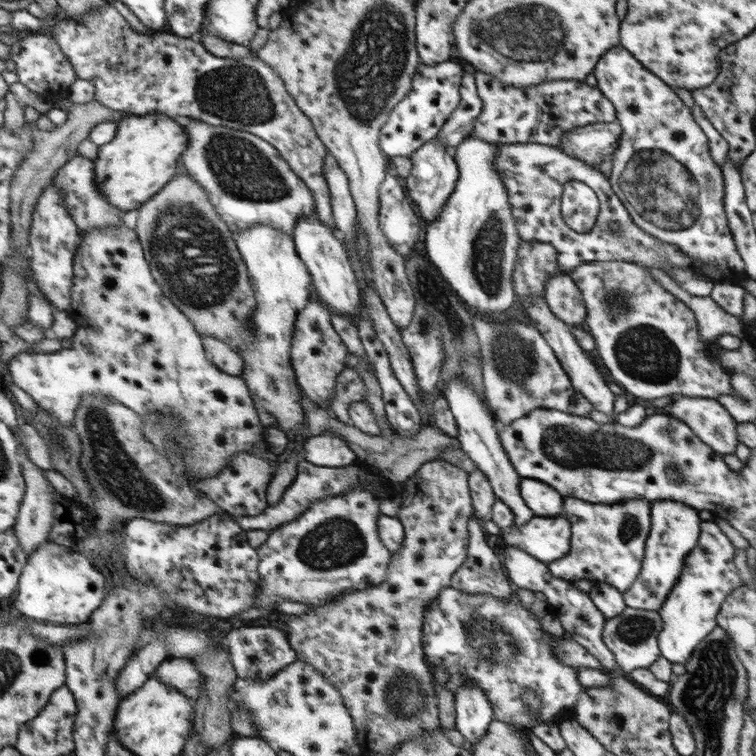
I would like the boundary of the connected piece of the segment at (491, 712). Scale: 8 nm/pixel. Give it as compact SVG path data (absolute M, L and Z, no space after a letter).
M468 680L454 694L456 729L464 736L467 746L482 740L491 722L495 720L495 708L476 682Z

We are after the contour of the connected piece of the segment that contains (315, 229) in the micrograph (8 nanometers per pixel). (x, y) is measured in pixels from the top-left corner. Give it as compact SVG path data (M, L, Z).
M304 215L295 226L294 239L300 258L303 259L304 265L312 275L312 282L315 285L313 297L326 303L332 312L349 316L352 319L352 314L358 314L360 310L359 280L356 280L355 270L348 264L346 250L342 242L334 236L332 227L329 227L317 215L314 217Z

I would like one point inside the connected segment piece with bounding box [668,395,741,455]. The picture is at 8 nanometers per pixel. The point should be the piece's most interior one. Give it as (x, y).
(708, 418)

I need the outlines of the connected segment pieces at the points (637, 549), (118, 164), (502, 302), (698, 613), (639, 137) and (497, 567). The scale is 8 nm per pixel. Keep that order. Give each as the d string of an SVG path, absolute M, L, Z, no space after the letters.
M566 498L563 516L571 521L571 550L566 557L547 564L550 573L572 583L584 579L603 582L624 594L642 569L646 539L652 525L651 511L652 504L646 500L606 505Z
M148 113L124 116L118 122L116 139L99 148L96 174L100 190L123 212L140 208L182 169L182 155L186 153L191 136L175 118L166 114Z
M470 135L457 146L453 157L459 166L459 182L440 216L427 224L424 237L426 254L430 261L436 265L442 277L458 293L463 302L470 305L479 316L485 316L484 312L496 312L496 314L504 312L514 302L512 272L516 266L516 258L519 257L521 238L507 185L503 175L496 169L495 162L501 145Z
M704 521L704 538L700 546L695 546L692 558L688 558L688 570L680 578L680 586L672 589L672 598L667 598L660 610L663 617L663 630L659 634L660 650L671 663L686 664L694 648L716 628L718 616L724 601L736 588L740 588L742 578L734 566L734 544L723 533L720 526L712 521Z
M620 44L604 54L592 75L596 77L599 89L615 105L618 123L623 127L623 136L612 159L610 182L634 221L652 237L683 250L694 262L714 265L723 280L740 282L750 278L746 273L746 264L738 254L734 236L728 228L728 218L724 212L722 167L712 160L708 138L694 120L691 109L678 98L675 89L650 72Z
M471 518L469 528L471 532L470 548L468 550L469 556L460 565L458 572L451 578L451 587L464 591L464 593L483 594L500 598L500 602L509 602L511 597L517 595L516 589L509 582L506 569L502 566L502 560L498 558L498 554L486 543L486 532L482 528L481 520Z

